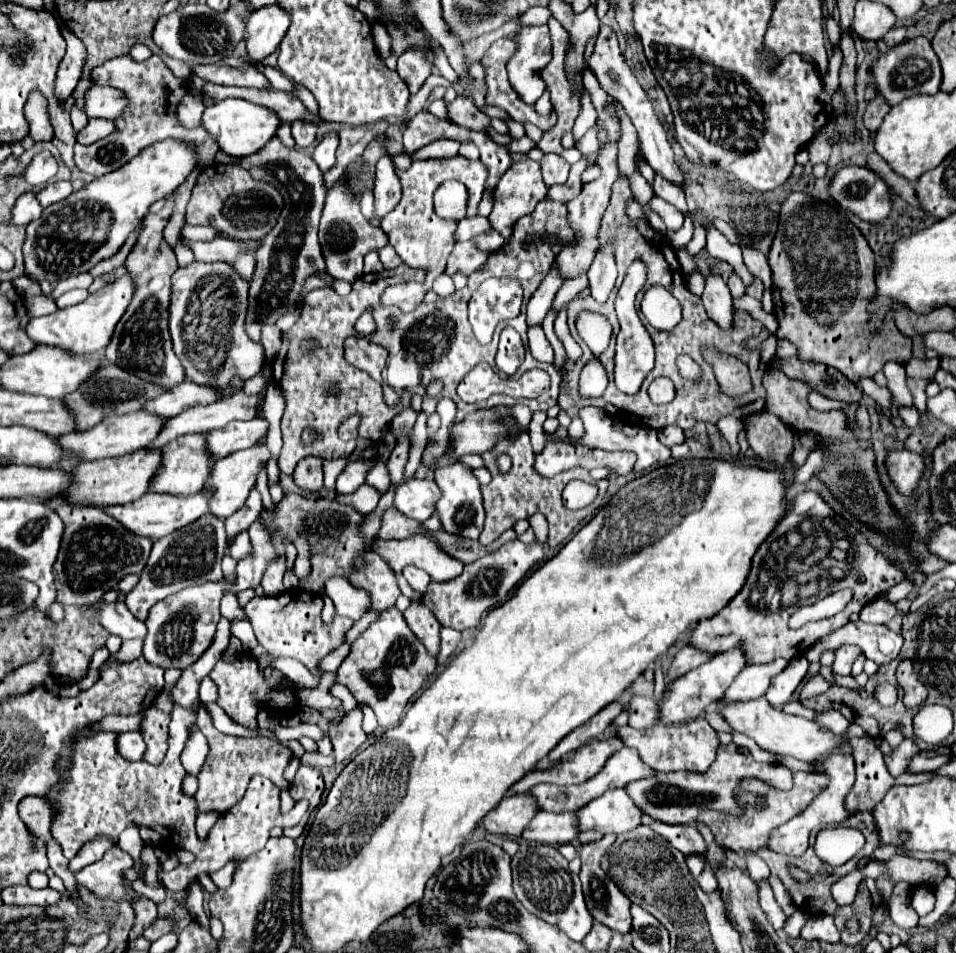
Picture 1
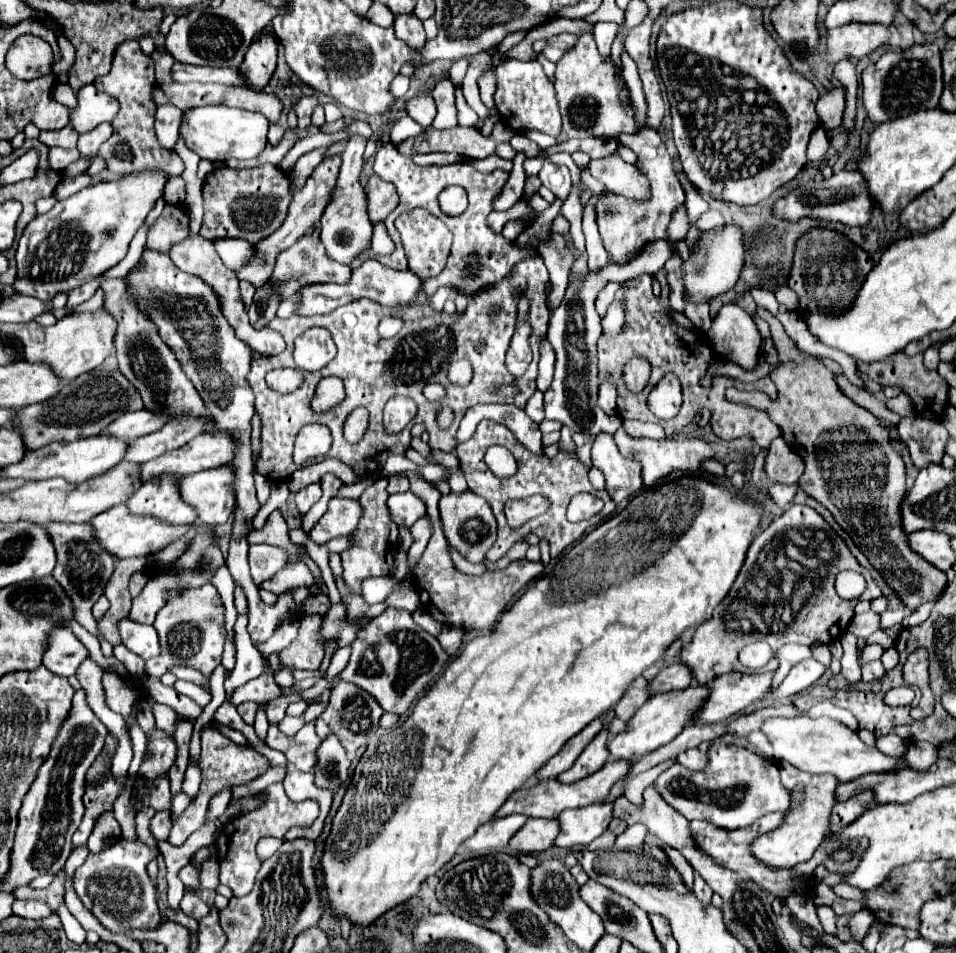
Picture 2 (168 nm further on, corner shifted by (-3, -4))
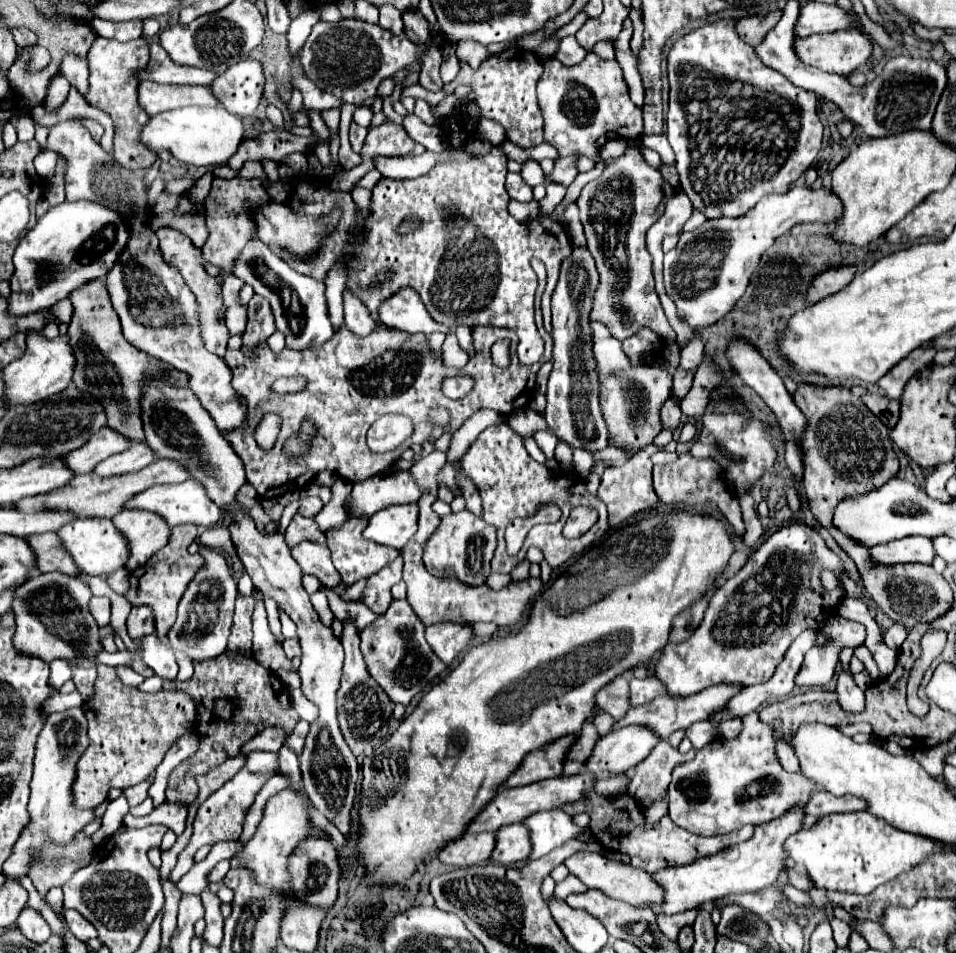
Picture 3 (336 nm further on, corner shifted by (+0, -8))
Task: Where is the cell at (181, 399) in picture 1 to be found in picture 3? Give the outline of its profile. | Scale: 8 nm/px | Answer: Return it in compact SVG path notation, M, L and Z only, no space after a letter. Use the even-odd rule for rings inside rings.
M104 426L82 448L78 448L78 450L70 452L68 456L64 456L64 462L76 474L86 474L86 472L92 472L94 466L98 462L102 462L104 458L108 458L112 454L118 454L118 452L126 450L128 446L132 446L132 444L134 442L130 442L130 438L122 438L122 434L118 434L116 430L110 430L108 426Z

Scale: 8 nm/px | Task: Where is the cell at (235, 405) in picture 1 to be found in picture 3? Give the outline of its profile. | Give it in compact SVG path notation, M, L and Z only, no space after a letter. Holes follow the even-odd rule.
M136 442L132 444L128 450L114 454L106 460L102 460L94 472L98 476L118 476L118 474L126 474L126 472L136 472L142 470L144 466L148 466L150 462L154 462L158 456L154 456L154 450L150 450L150 446L146 446L146 442Z

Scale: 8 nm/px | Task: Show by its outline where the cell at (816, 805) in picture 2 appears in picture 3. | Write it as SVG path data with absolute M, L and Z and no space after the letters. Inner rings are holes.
M794 806L794 810L788 810L782 818L776 818L774 822L766 822L754 830L754 836L746 842L734 844L714 856L700 858L698 862L686 864L686 866L672 866L664 868L654 874L654 880L666 890L666 898L660 906L650 906L656 914L676 914L684 910L698 908L702 904L712 906L718 898L724 898L728 894L740 894L740 892L754 892L772 886L778 876L786 870L790 856L786 854L784 842L790 834L796 834L802 830L802 820L806 816L806 806Z

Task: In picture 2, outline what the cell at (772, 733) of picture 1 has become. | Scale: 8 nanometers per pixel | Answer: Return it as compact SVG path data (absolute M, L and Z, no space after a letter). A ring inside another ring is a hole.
M771 718L763 724L761 730L769 736L777 762L789 762L809 774L833 774L841 784L865 774L883 774L907 768L907 762L903 758L885 756L875 746L867 746L865 742L861 742L857 732L831 718Z

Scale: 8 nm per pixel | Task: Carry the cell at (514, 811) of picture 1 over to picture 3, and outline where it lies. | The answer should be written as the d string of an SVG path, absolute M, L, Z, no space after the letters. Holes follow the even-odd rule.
M480 832L480 834L464 834L456 842L448 842L446 848L438 852L438 858L444 864L466 868L480 862L488 862L494 852L494 834L496 832Z

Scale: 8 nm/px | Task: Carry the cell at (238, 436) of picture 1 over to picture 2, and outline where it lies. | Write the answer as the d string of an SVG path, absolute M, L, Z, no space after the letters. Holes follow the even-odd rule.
M215 430L213 434L199 434L185 446L169 454L163 454L153 462L143 462L139 466L137 486L163 474L189 476L199 470L217 468L221 464L225 466L231 462L231 458L233 458L233 442L229 442L225 434L221 434L219 430Z

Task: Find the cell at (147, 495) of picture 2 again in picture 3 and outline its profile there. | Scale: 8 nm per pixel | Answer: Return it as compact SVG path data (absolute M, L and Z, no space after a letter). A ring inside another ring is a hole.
M122 510L112 522L126 536L130 546L130 560L126 562L128 570L144 566L152 554L166 546L170 538L170 526L158 518L158 514L148 514L146 510Z

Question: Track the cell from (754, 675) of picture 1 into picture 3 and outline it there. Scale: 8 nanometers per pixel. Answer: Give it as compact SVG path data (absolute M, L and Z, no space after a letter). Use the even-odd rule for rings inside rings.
M722 682L718 686L710 686L706 690L702 690L702 694L692 694L690 698L670 698L670 696L660 696L660 698L654 698L652 702L644 704L644 706L638 706L638 708L632 708L628 710L628 714L614 726L614 728L622 728L622 726L628 726L628 724L642 724L642 726L648 726L650 730L654 730L660 738L668 738L672 732L676 730L686 730L690 728L694 722L700 722L700 720L710 720L714 714L718 712L724 712L728 708L728 702L740 694L744 690L744 686L738 686L738 684L728 684L728 682Z

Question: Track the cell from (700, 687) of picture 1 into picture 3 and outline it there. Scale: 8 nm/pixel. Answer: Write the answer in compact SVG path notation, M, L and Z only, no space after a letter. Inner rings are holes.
M624 726L598 740L586 768L594 774L624 774L628 768L638 766L658 742L658 734L650 734L646 726Z

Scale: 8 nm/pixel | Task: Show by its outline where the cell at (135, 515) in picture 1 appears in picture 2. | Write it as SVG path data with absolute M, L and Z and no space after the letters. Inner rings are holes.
M119 504L119 506L113 506L97 516L93 516L89 520L91 528L93 528L93 534L97 538L97 542L101 544L101 548L123 560L123 558L131 558L131 556L149 556L149 554L155 554L159 552L163 546L171 544L173 540L177 538L183 538L189 530L189 526L181 526L181 530L173 530L173 526L161 526L159 522L153 522L151 518L137 518L135 514L129 514L129 510L125 510L125 504Z

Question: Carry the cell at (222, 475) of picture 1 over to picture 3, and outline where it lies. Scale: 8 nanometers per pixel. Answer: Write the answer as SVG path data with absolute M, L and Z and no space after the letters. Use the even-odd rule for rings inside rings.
M186 480L182 484L160 484L160 486L152 486L148 490L144 490L142 494L134 496L130 502L124 504L124 508L144 508L144 510L150 510L150 512L156 512L160 514L170 528L178 526L178 524L196 524L196 526L214 526L222 512L220 508L210 502L206 490L202 490L202 486L198 486L198 482L194 480Z

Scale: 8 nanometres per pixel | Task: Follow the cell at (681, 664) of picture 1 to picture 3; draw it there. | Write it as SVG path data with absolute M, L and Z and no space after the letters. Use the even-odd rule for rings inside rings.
M648 676L644 680L632 678L630 680L630 702L632 706L642 706L650 700L654 700L656 696L664 696L666 694L666 686L662 686L662 682L658 682L658 678Z

